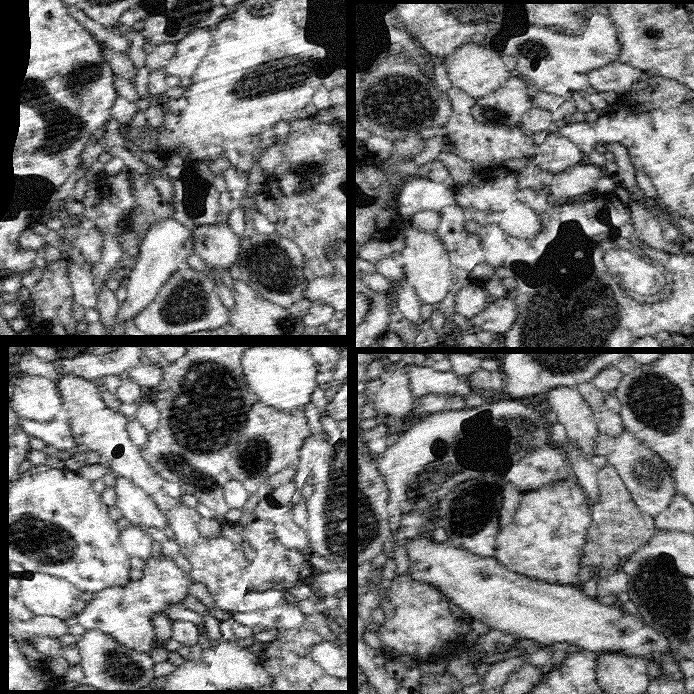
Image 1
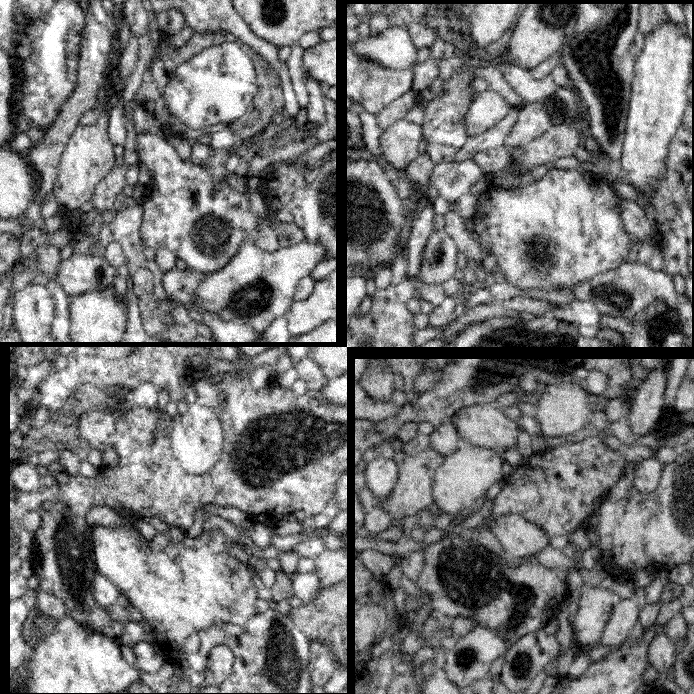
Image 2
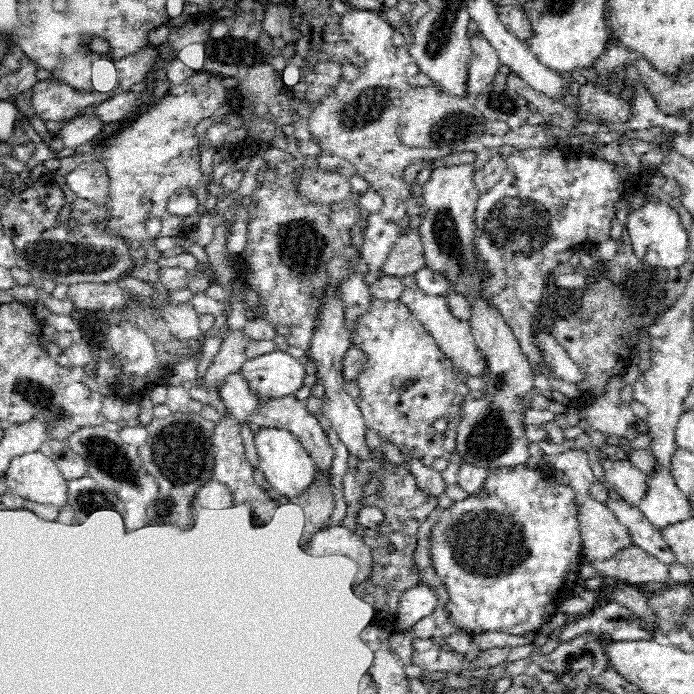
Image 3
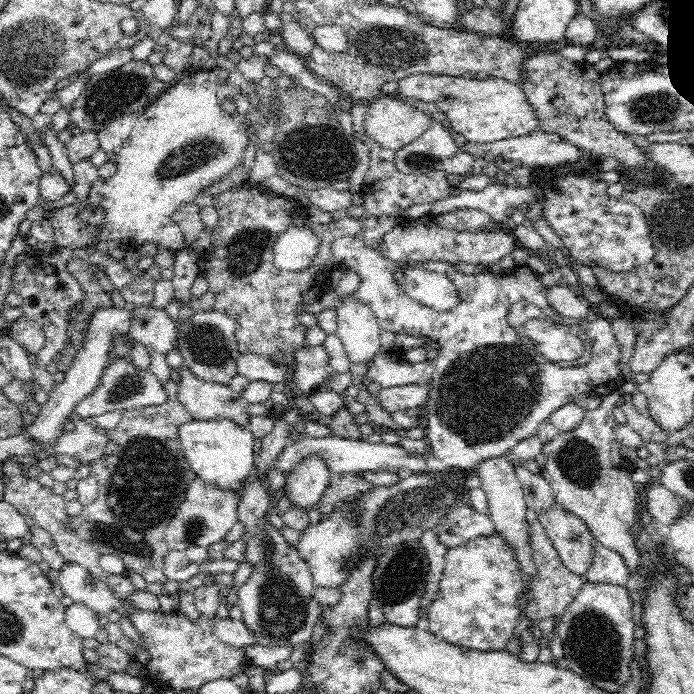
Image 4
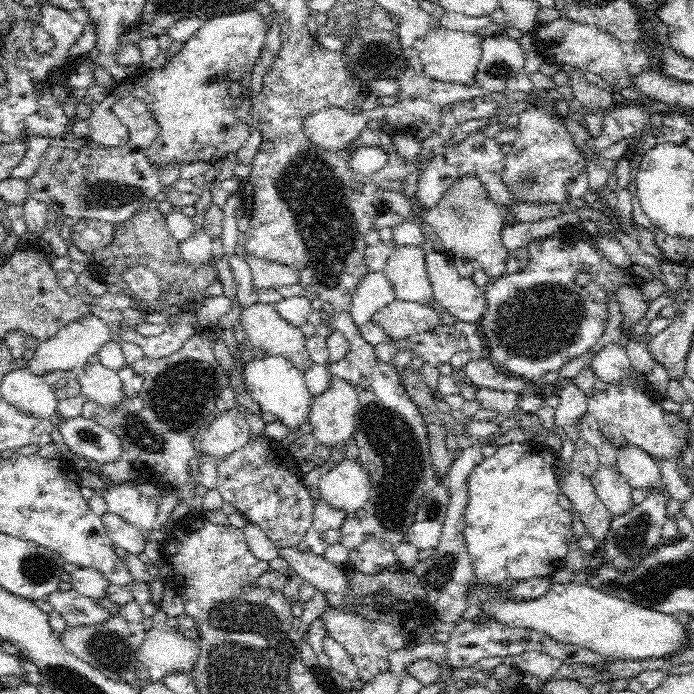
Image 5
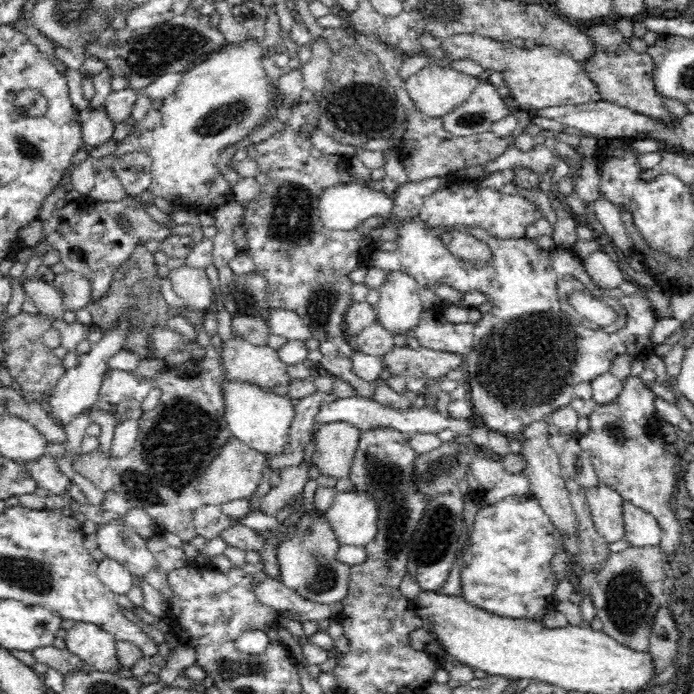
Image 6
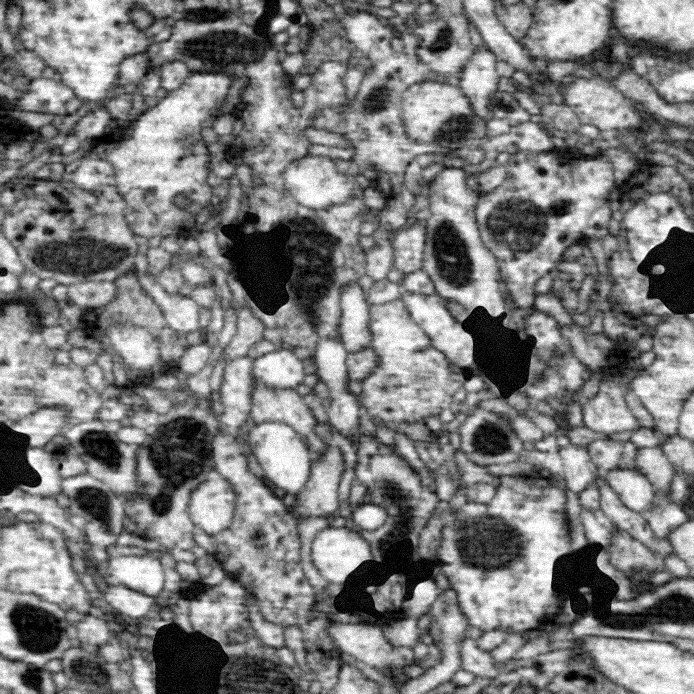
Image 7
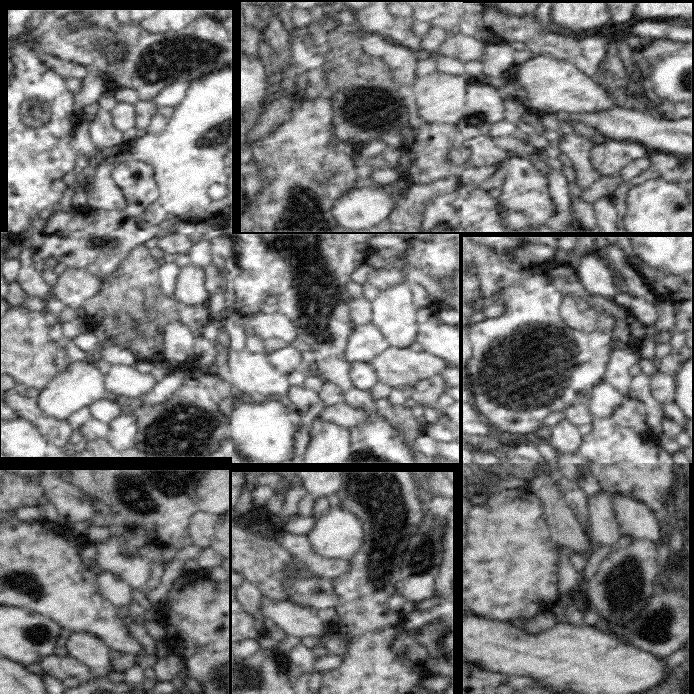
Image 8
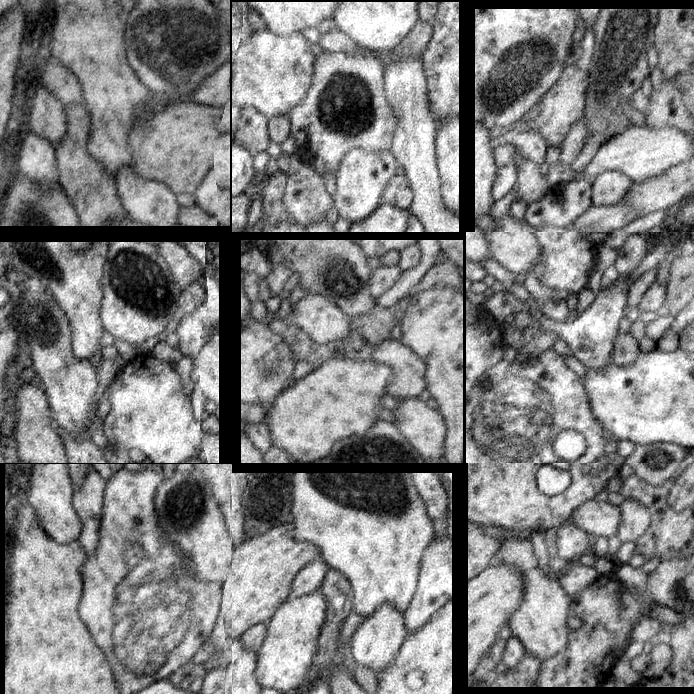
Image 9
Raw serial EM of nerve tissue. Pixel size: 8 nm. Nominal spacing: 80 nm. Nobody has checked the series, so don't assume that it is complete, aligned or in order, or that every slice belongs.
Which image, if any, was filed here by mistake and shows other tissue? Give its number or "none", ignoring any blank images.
9

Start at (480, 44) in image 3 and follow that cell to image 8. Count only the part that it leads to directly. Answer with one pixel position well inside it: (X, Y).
(482, 108)

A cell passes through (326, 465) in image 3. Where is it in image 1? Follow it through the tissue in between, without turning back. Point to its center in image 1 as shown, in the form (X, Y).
(254, 317)

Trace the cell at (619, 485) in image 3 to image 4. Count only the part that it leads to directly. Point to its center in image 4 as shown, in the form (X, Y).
(608, 567)

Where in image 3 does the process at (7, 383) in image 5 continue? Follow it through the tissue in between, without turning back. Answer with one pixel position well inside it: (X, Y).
(35, 478)

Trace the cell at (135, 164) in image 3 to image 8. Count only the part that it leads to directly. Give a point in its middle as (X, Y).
(221, 113)

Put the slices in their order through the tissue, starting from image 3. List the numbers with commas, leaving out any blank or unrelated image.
3, 7, 2, 5, 8, 6, 4, 1

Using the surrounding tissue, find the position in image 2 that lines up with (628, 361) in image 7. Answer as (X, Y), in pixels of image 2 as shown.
(351, 123)

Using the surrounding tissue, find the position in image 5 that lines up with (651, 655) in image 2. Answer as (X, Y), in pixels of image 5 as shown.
(90, 567)

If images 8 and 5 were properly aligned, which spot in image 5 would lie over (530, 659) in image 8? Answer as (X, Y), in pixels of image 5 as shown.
(532, 617)

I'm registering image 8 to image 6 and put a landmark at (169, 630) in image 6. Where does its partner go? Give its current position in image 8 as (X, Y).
(166, 637)

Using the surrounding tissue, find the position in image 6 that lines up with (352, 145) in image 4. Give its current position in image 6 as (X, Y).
(398, 105)

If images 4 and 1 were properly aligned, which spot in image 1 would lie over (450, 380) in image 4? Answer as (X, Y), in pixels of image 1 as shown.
(532, 310)

